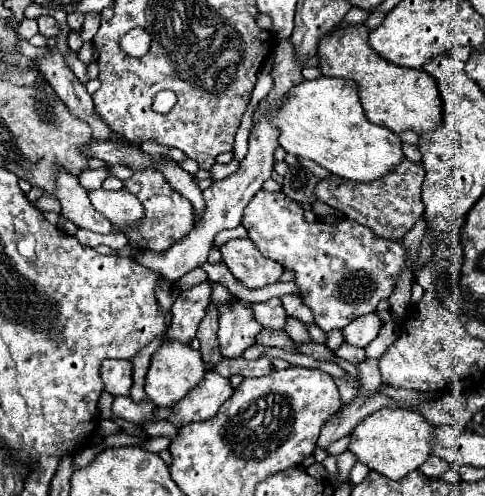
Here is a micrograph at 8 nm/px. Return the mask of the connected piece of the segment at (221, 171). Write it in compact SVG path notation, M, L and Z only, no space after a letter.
M232 160L230 164L218 164L218 162L216 162L216 164L210 168L210 178L212 178L212 180L224 180L224 178L232 176L232 174L238 170L238 166L240 166L238 160Z

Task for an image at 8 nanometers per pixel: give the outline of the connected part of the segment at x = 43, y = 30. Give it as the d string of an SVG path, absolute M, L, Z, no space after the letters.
M40 16L40 18L36 18L36 22L38 22L38 28L40 28L40 34L44 34L48 38L56 36L60 32L58 22L52 16Z

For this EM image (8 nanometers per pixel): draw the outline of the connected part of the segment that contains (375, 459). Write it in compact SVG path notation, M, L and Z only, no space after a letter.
M386 406L366 416L354 428L348 450L356 454L358 462L364 462L370 470L376 470L390 480L402 480L408 472L418 470L432 454L434 428L436 426L432 422L426 422L426 418L416 410Z

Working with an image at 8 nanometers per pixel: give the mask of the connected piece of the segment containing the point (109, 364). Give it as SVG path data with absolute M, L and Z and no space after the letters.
M104 360L100 376L106 392L112 396L128 396L132 388L132 362L130 360Z

